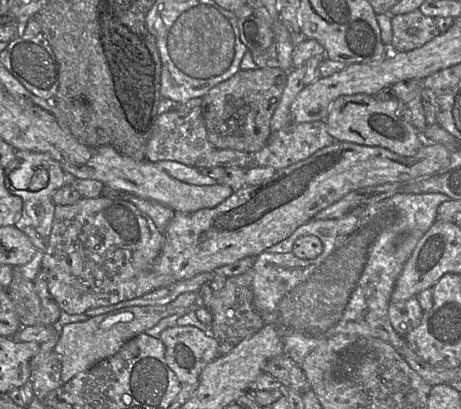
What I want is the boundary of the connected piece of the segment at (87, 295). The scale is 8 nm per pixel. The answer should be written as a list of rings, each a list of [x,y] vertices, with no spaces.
[[[102,196],[81,198],[72,205],[55,205],[41,269],[46,272],[48,291],[61,311],[71,315],[82,314],[91,308],[139,298],[158,288],[174,284],[172,276],[160,274],[155,270],[155,262],[163,245],[164,233],[157,229],[148,215],[130,202]]]

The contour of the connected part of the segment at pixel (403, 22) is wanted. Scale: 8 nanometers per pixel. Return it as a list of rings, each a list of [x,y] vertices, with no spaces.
[[[415,11],[391,17],[392,52],[415,50],[439,34],[434,18]]]

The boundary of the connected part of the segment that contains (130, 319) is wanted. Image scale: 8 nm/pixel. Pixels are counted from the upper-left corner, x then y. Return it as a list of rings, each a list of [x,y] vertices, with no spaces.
[[[198,292],[183,293],[166,305],[125,307],[86,321],[66,324],[58,334],[53,350],[61,362],[62,384],[67,383],[78,373],[90,369],[101,360],[113,356],[126,342],[154,327],[161,319],[191,308],[195,305],[197,296]]]

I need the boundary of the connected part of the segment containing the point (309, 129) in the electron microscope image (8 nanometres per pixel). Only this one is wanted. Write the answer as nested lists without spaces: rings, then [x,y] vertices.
[[[323,120],[290,123],[270,134],[263,148],[252,154],[252,165],[284,169],[307,159],[334,141]]]

